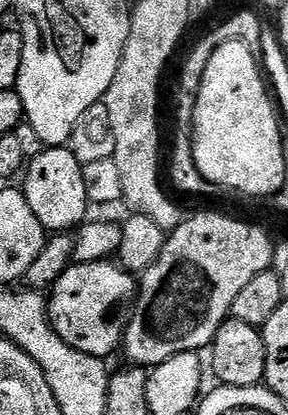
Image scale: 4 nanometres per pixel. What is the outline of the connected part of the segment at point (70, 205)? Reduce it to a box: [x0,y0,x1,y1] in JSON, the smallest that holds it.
[23,146,91,232]

